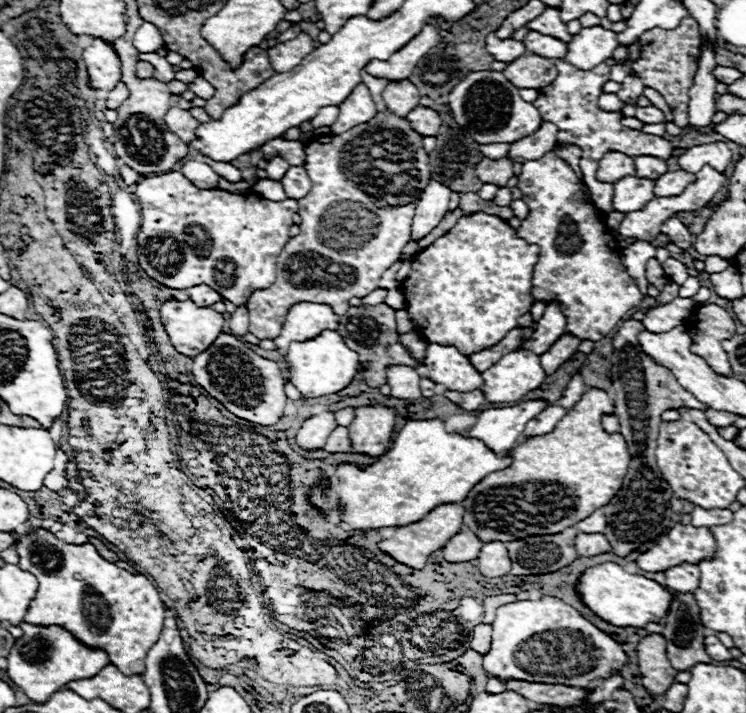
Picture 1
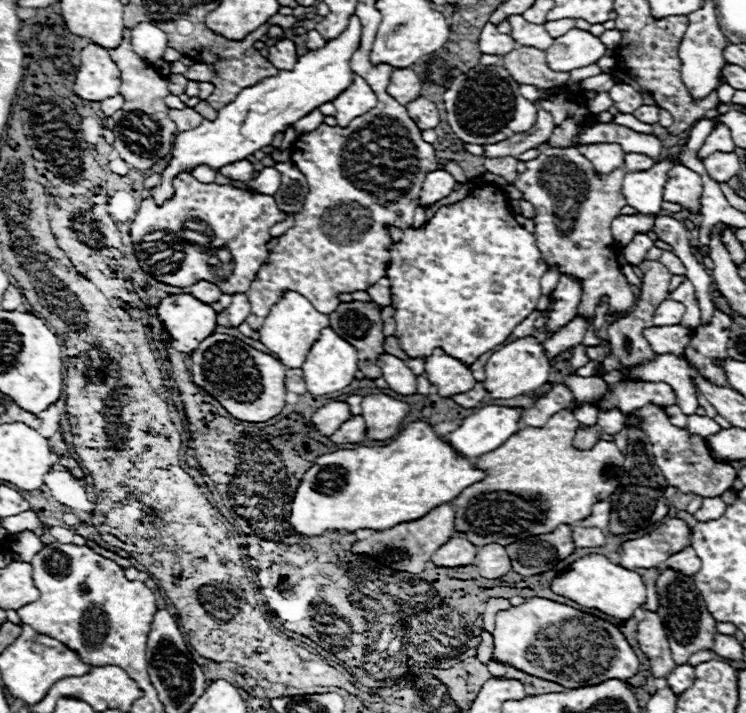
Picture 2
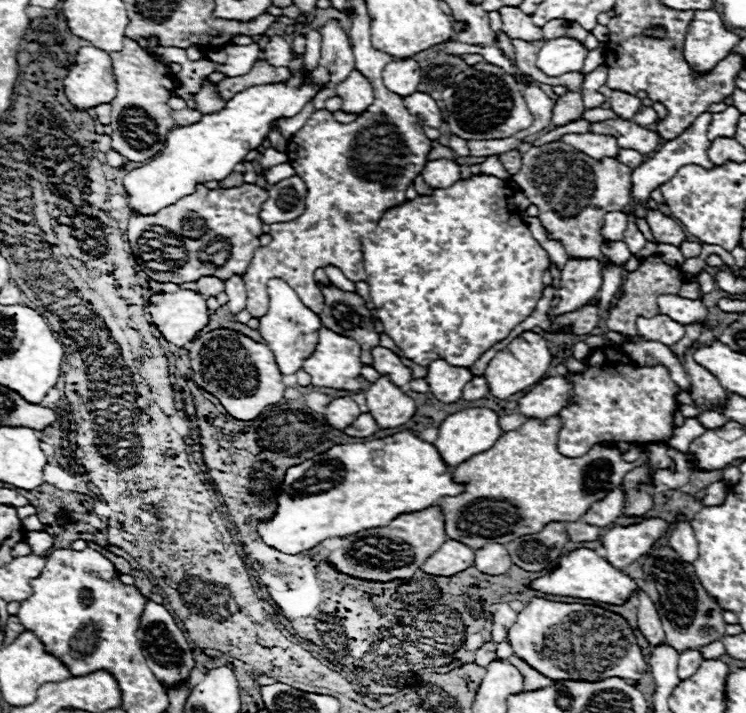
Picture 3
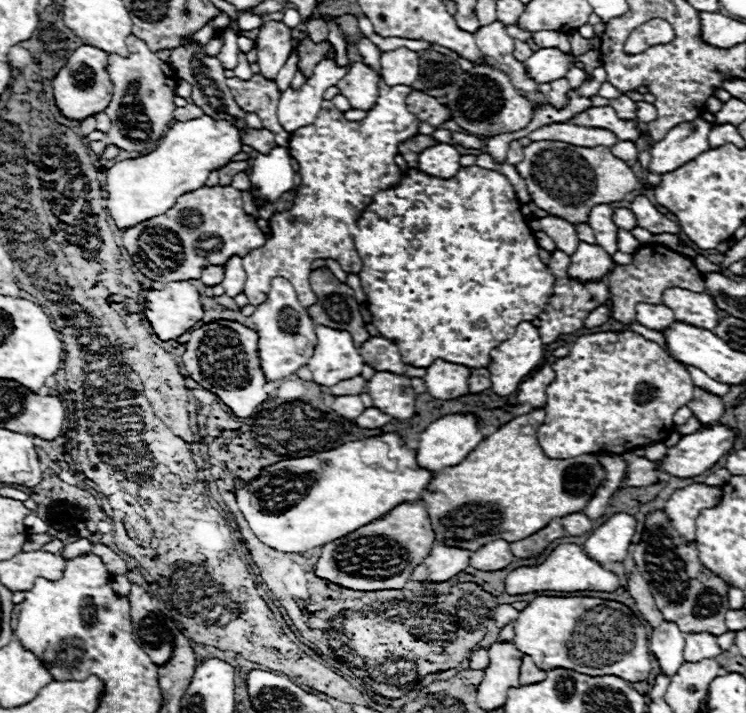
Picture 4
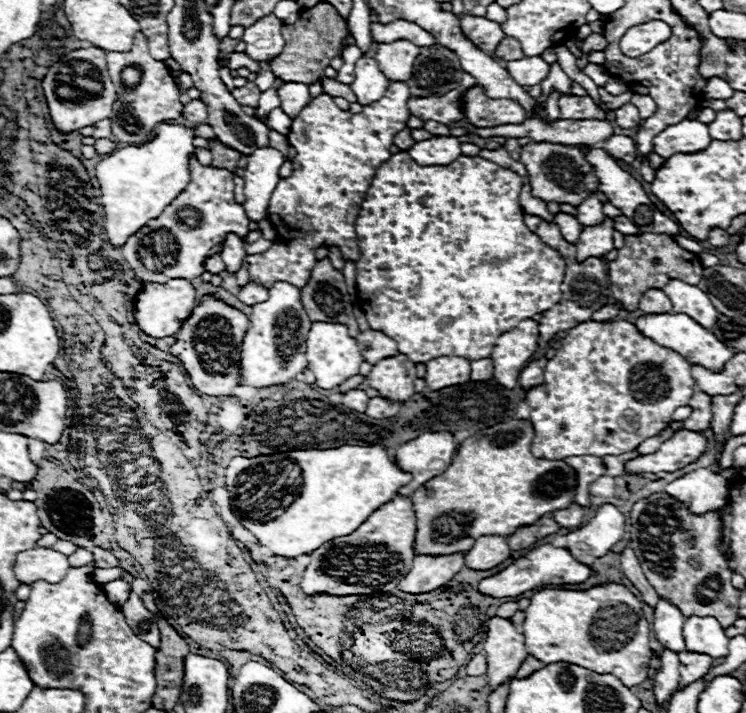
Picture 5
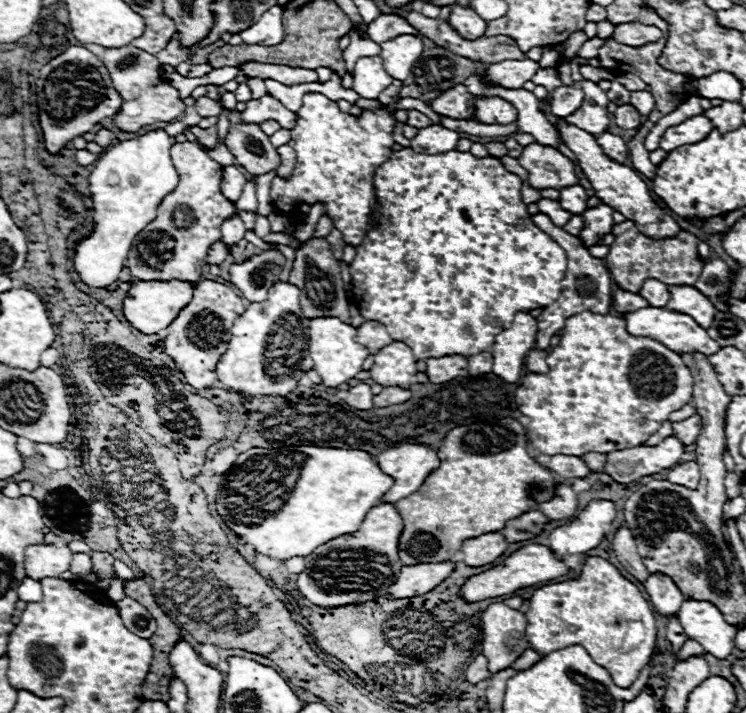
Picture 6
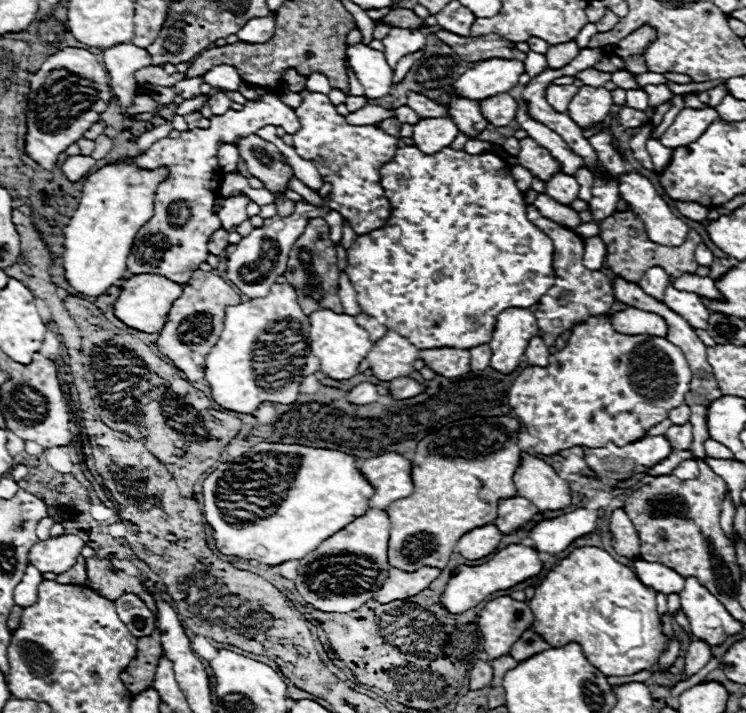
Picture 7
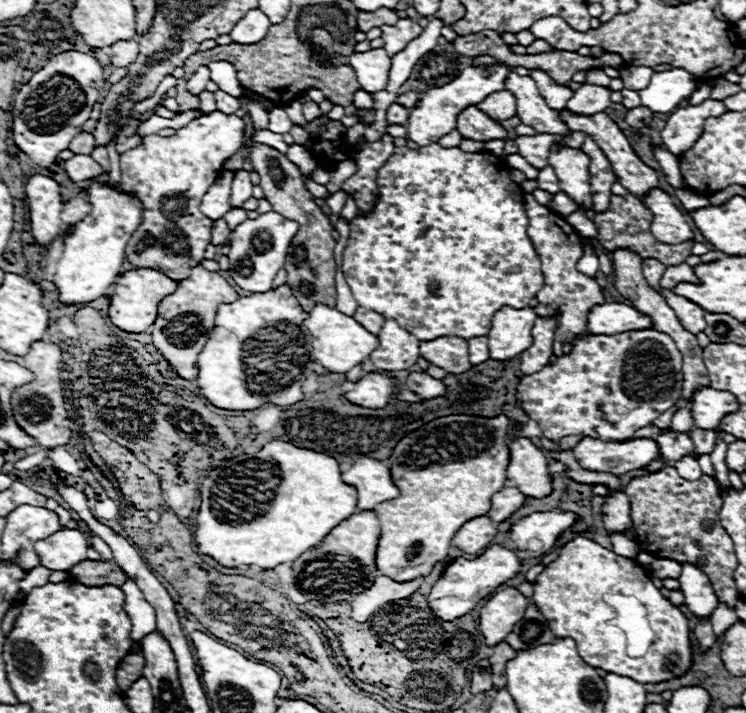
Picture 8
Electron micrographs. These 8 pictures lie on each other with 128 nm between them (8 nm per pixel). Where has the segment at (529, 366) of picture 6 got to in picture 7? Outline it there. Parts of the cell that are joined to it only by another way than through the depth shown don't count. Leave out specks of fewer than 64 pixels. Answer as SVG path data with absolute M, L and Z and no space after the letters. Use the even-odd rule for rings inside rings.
M534 336L534 338L528 342L528 348L526 348L524 354L526 354L528 364L532 364L532 366L546 366L546 364L548 364L550 350L548 350L548 346L544 344L542 336Z

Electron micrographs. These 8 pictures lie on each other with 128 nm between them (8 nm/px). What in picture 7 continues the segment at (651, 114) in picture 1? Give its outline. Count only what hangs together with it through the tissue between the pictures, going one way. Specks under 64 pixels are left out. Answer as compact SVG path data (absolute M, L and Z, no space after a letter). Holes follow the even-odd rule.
M626 90L626 106L636 110L648 110L648 96L644 90Z

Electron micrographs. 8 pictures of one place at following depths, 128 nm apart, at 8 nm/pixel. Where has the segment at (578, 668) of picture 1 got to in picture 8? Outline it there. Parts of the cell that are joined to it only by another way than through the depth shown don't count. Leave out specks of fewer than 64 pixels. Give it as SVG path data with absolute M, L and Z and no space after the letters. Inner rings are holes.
M578 536L568 542L562 548L560 556L536 576L532 600L536 600L536 606L546 616L552 634L558 638L576 640L580 656L594 668L616 672L620 676L628 676L644 684L658 684L684 676L692 666L688 618L684 616L680 606L670 604L670 600L660 594L660 590L652 584L640 562L618 556L616 552L600 546L594 540ZM634 600L638 600L646 608L646 612L634 612Z

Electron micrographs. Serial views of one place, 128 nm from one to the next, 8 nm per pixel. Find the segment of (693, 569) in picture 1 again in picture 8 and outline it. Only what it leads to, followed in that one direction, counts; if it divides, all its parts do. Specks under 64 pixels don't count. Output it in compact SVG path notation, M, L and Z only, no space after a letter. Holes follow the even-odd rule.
M684 456L680 458L674 468L678 470L678 474L684 478L684 480L698 480L702 476L702 470L698 466L698 462L692 458L692 456Z

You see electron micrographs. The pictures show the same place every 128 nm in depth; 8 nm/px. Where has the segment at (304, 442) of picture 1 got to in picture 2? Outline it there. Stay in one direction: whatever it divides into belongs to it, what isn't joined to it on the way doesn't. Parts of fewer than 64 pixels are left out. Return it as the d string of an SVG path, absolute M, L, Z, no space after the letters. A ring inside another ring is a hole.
M330 402L316 410L316 414L312 416L312 424L324 436L332 436L332 432L336 432L336 428L340 428L340 424L344 424L344 420L350 420L350 418L352 414L346 402Z

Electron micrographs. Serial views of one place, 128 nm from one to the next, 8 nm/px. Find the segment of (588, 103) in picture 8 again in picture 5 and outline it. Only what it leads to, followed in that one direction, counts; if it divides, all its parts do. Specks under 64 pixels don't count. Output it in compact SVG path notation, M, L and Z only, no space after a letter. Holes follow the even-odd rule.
M564 45L555 46L553 50L557 55L557 62L560 64L560 68L568 74L568 78L574 80L574 82L578 82L584 90L592 90L592 100L600 102L602 98L600 98L600 94L598 94L598 86L596 86L582 70L578 70L578 66L576 66L576 56L564 47ZM528 118L524 124L506 124L496 128L474 128L480 138L504 136L504 138L530 138L534 142L557 144L598 144L612 136L612 124L608 120L558 120L554 124L542 124L538 118Z

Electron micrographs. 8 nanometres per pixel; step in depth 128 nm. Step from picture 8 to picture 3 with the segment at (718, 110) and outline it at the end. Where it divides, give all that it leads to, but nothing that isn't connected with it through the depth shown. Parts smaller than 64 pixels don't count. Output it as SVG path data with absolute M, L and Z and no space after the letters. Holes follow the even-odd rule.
M708 112L700 114L680 136L664 142L644 164L640 164L634 172L632 172L632 194L636 200L640 200L642 204L650 198L650 192L654 188L658 188L660 184L664 184L666 180L670 180L678 168L686 166L686 164L700 164L710 170L713 167L712 162L708 160L708 148L710 148L710 140L708 140L708 124L710 124L712 116Z

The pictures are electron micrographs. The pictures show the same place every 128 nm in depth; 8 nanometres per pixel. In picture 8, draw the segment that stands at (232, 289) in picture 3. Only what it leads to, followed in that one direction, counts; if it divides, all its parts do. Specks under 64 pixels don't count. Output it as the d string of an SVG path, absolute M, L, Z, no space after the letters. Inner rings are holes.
M238 170L234 180L232 180L232 196L230 196L230 204L232 206L242 206L244 200L248 200L252 196L252 182L250 182L250 172L248 170Z

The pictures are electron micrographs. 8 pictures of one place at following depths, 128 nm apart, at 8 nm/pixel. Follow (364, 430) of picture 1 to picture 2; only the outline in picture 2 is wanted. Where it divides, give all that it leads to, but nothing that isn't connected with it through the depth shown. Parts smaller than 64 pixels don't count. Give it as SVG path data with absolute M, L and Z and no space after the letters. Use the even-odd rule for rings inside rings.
M388 394L364 396L362 416L366 420L368 438L370 440L394 438L408 412L410 412L410 404L396 400Z

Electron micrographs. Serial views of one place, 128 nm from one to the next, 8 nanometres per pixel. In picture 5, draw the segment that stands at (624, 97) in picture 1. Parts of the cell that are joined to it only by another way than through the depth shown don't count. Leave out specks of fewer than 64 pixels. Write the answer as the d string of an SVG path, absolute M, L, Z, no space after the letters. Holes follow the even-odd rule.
M628 102L628 104L620 106L618 110L614 110L614 122L616 122L620 128L636 128L636 126L640 126L638 110Z

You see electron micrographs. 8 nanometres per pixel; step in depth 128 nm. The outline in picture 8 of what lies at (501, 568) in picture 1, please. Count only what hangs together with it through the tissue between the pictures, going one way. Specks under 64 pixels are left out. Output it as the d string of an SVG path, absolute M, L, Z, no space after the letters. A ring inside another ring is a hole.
M476 516L474 520L468 520L462 524L462 528L452 538L452 546L468 554L476 554L490 544L496 532L498 532L496 524L488 516Z

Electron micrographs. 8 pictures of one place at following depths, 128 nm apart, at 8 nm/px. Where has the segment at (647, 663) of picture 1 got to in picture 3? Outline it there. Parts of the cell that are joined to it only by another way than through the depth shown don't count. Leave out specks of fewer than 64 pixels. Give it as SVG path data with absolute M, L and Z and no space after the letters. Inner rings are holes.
M638 590L638 630L646 636L646 640L652 646L658 646L660 642L664 642L664 630L662 630L662 622L660 616L656 612L656 606L652 604L652 600L648 598L648 594L644 590Z

